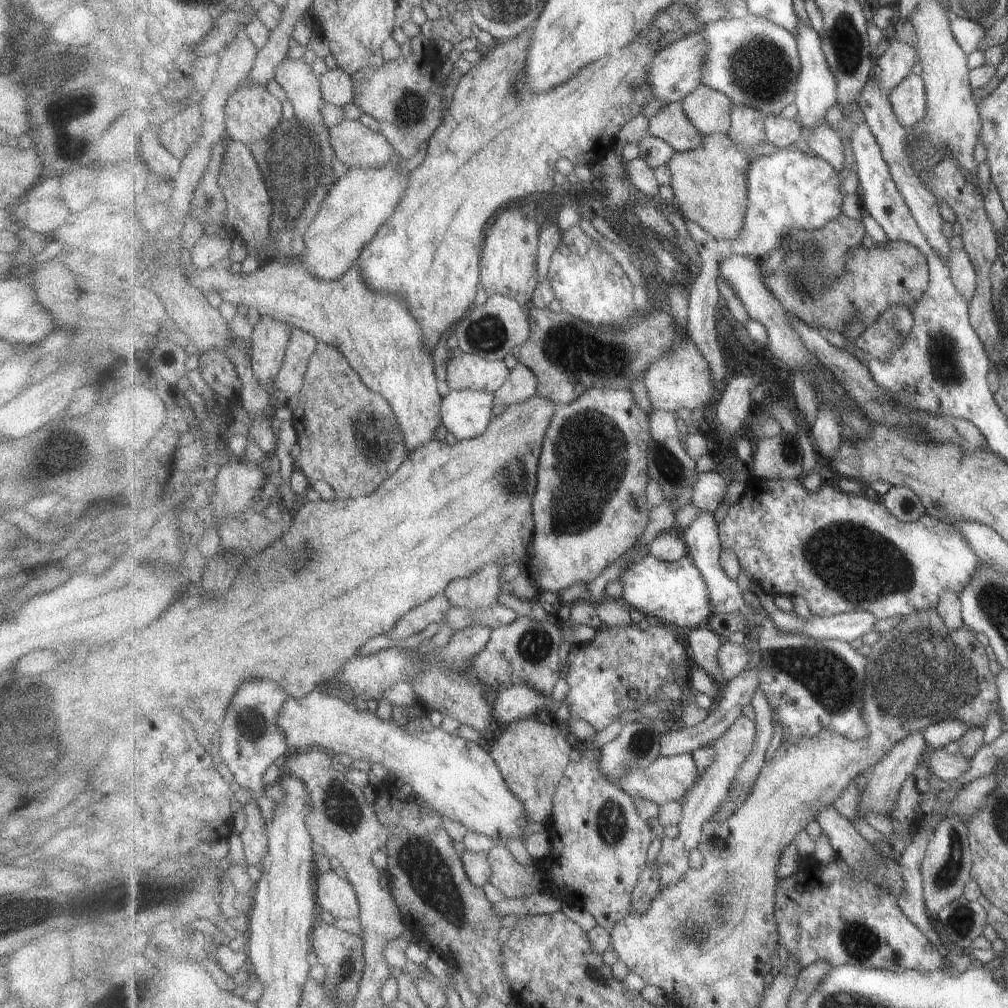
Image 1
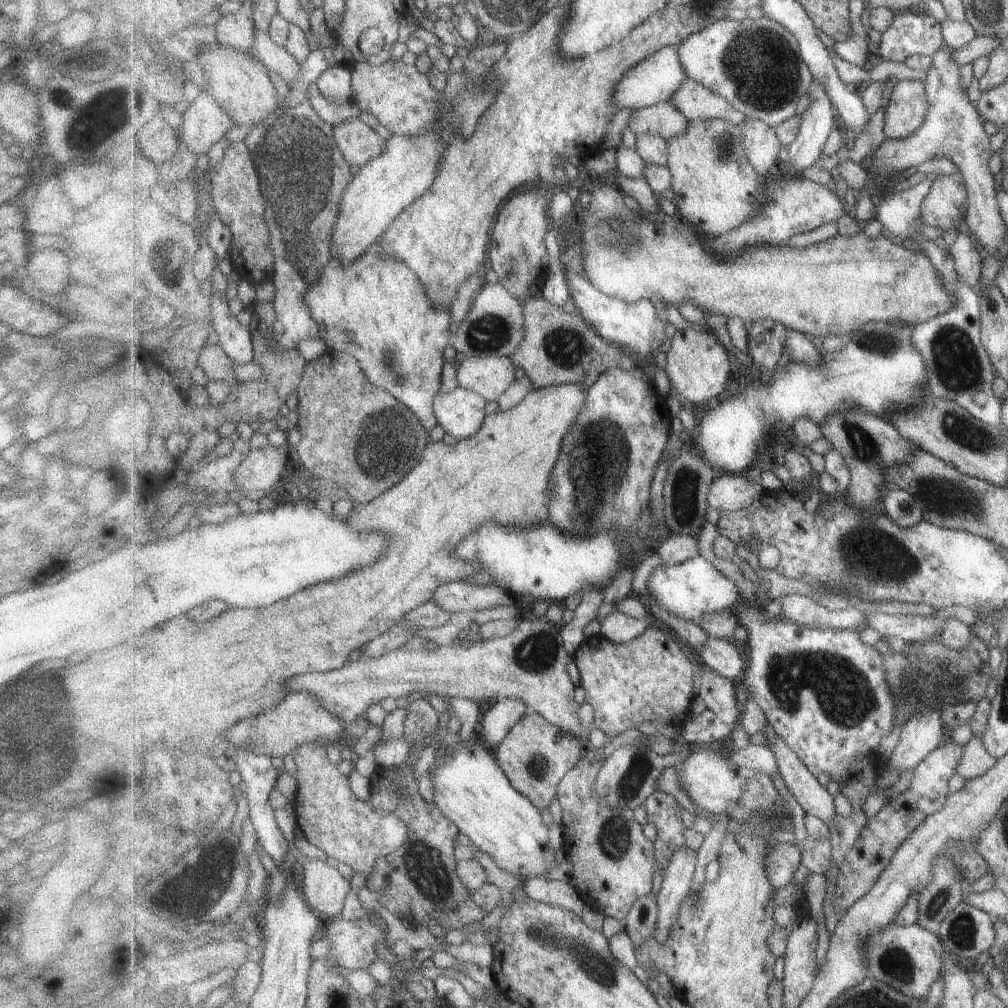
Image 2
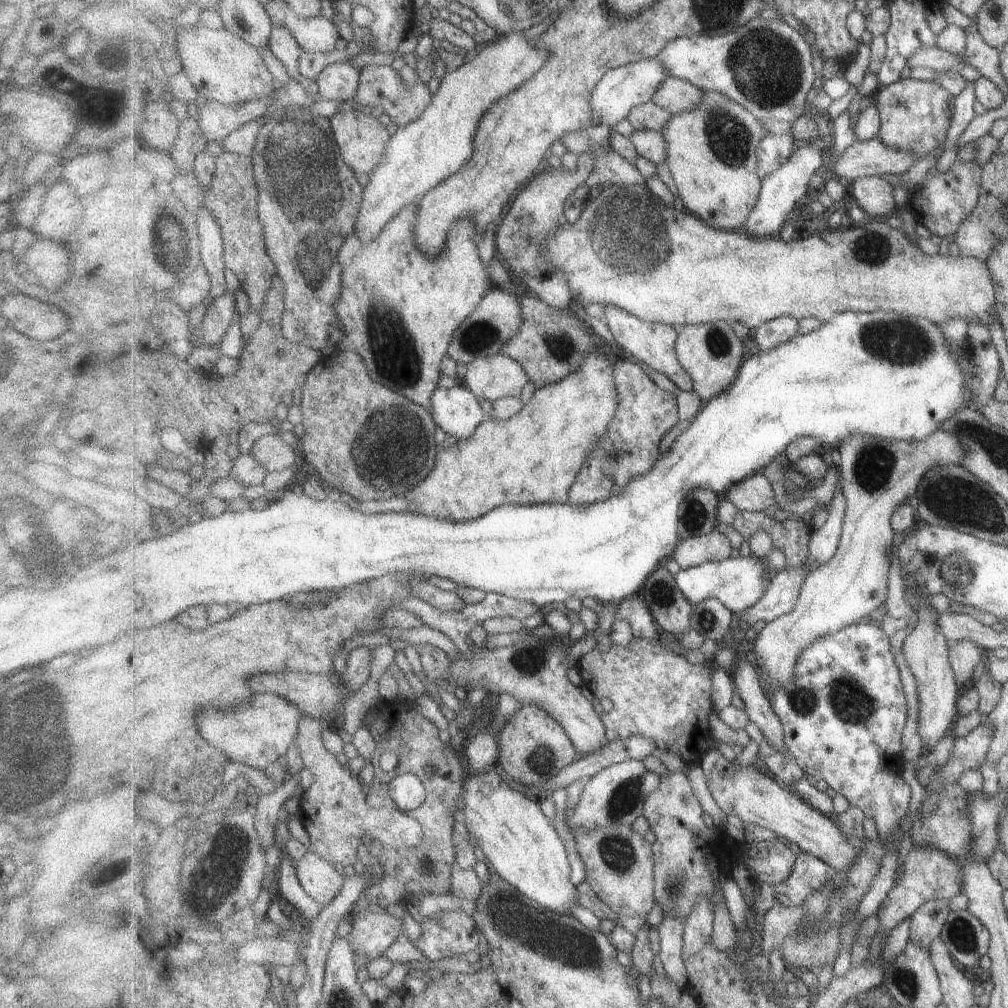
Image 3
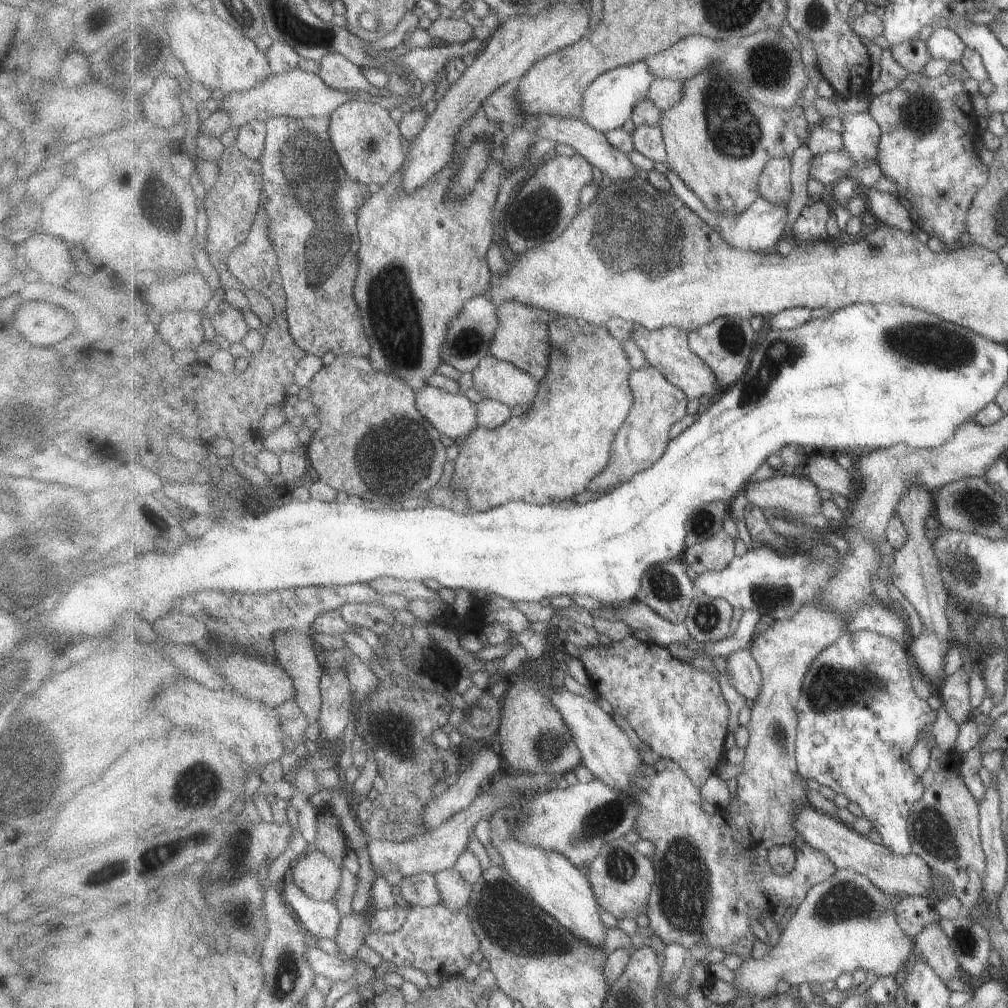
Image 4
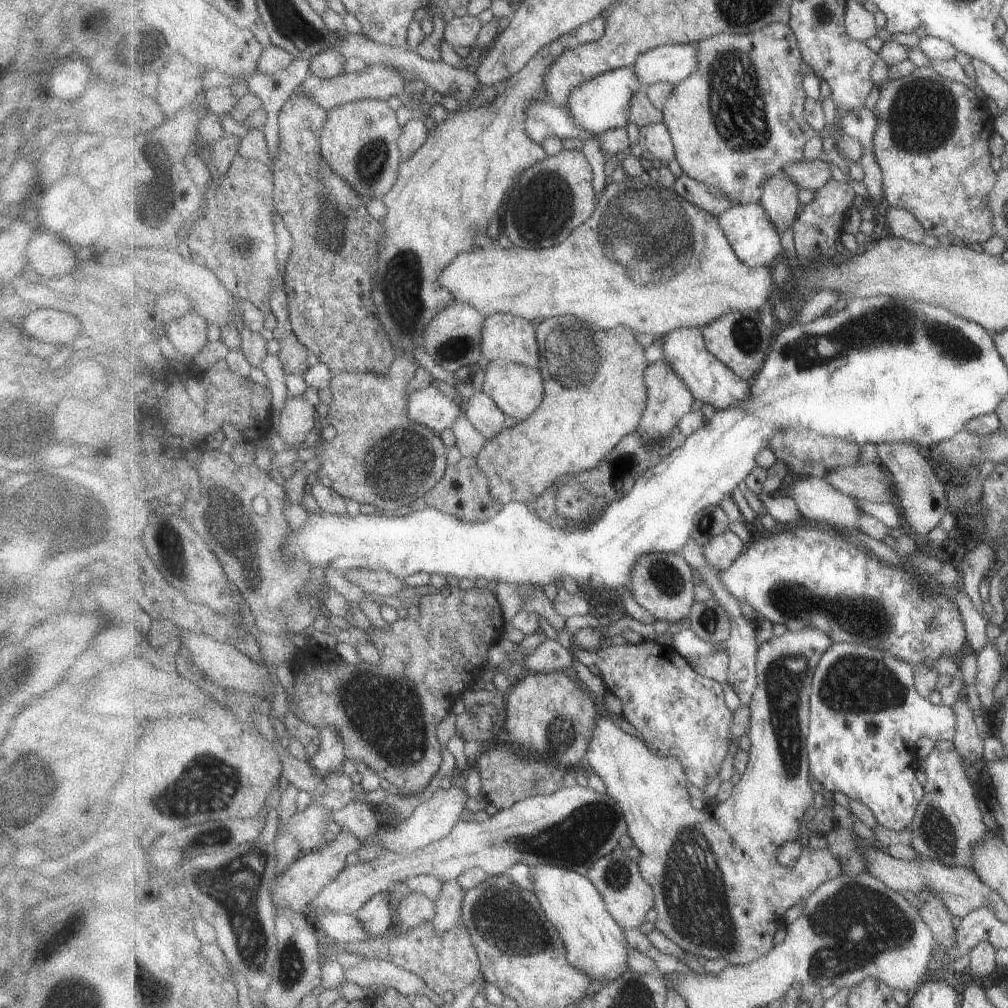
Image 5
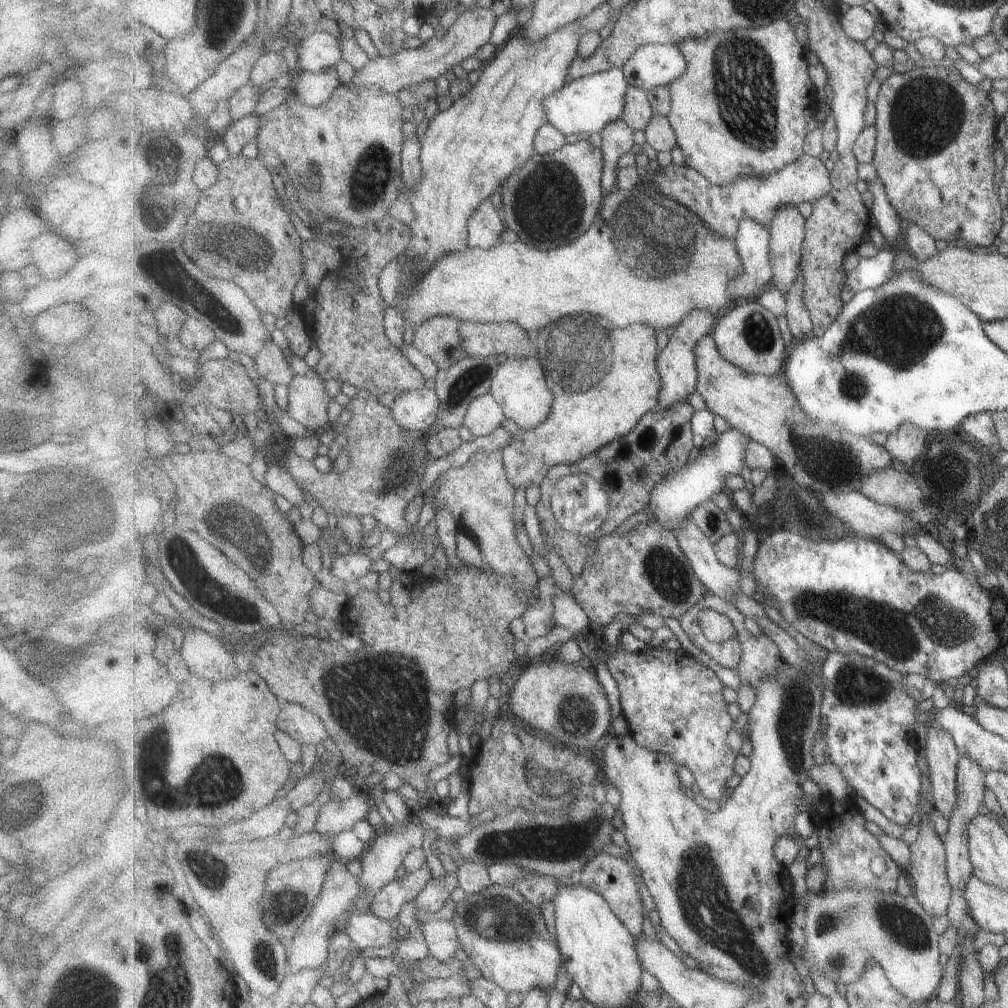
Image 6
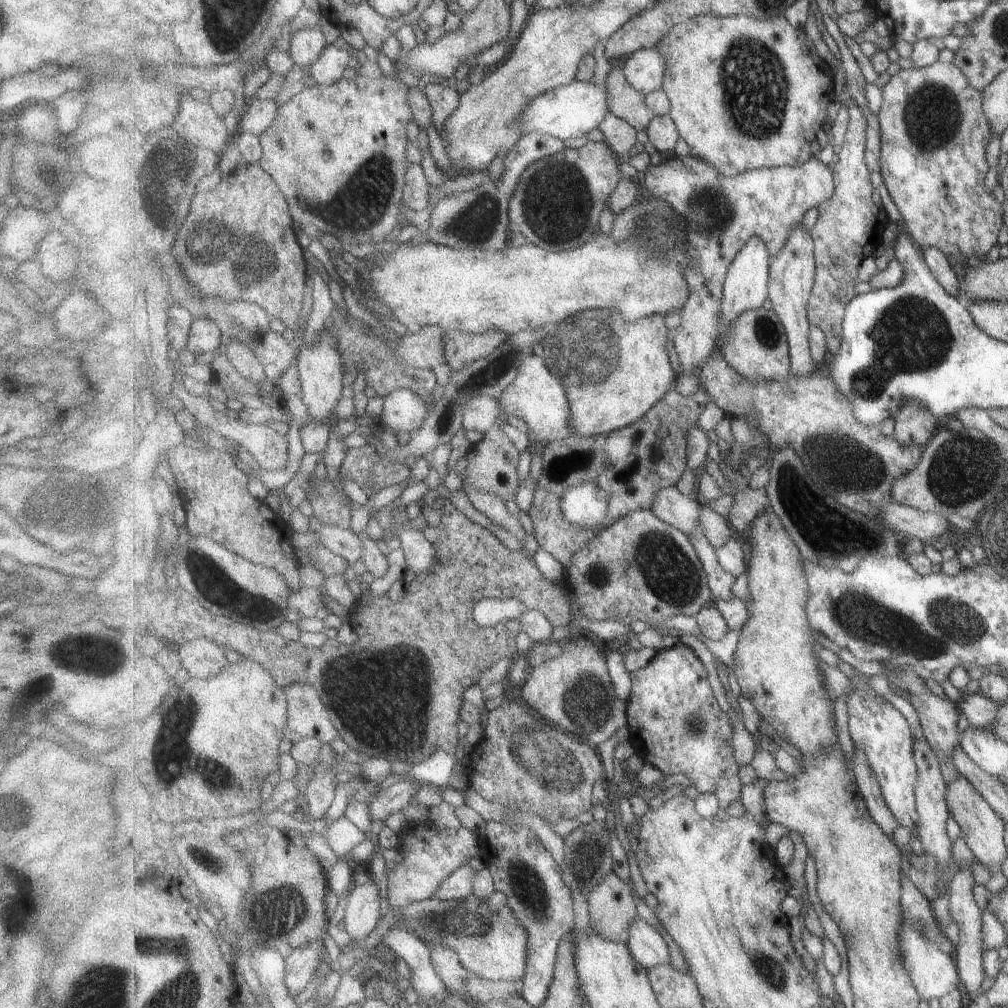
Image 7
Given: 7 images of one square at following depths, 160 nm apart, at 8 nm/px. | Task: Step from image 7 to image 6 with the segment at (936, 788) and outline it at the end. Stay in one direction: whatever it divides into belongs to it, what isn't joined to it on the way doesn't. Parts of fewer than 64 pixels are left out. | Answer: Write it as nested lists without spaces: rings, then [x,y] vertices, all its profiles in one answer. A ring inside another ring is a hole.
[[[927,773],[923,776],[922,798],[920,809],[923,812],[921,821],[921,834],[911,844],[911,866],[906,873],[913,888],[913,895],[921,902],[921,906],[928,912],[929,916],[948,916],[949,906],[952,904],[953,890],[948,878],[948,866],[946,859],[946,848],[944,840],[941,840],[934,824],[929,819],[929,814],[935,809],[933,796],[931,796],[931,780]]]

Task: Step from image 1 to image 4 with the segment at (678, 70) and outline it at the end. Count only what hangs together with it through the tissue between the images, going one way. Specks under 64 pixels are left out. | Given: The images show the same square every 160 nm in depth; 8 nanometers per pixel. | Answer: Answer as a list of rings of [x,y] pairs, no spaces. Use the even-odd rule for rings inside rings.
[[[645,61],[617,67],[603,73],[585,89],[582,98],[583,114],[580,118],[602,133],[620,129],[632,118],[636,106],[648,98],[649,89],[652,88],[656,78],[657,76],[649,70],[649,65]]]

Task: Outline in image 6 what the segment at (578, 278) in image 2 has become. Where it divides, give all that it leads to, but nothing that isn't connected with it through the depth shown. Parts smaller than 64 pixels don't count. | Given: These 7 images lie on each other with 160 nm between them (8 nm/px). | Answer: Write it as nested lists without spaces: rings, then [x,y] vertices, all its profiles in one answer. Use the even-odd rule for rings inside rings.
[[[707,334],[696,343],[698,384],[696,391],[701,394],[706,402],[706,409],[713,414],[722,417],[730,425],[743,430],[751,438],[751,441],[759,442],[767,446],[778,460],[778,468],[790,475],[797,484],[811,488],[813,492],[829,490],[839,494],[839,486],[843,492],[849,493],[861,488],[861,478],[865,474],[872,474],[875,470],[889,469],[893,466],[893,456],[873,442],[871,436],[857,437],[857,434],[846,433],[841,426],[822,425],[821,422],[813,422],[805,410],[801,410],[801,404],[785,378],[780,374],[775,377],[748,373],[740,367],[728,362],[717,348],[712,334]]]

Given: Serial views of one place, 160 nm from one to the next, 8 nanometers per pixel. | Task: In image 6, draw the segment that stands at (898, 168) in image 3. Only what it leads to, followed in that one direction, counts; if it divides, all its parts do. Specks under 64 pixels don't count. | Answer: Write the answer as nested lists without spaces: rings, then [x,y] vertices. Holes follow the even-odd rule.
[[[804,155],[796,162],[785,166],[785,169],[765,176],[765,178],[740,178],[729,186],[719,186],[709,182],[704,175],[689,166],[677,166],[671,163],[661,169],[654,180],[666,196],[675,198],[681,206],[688,207],[695,214],[703,218],[717,234],[725,234],[727,238],[737,236],[740,230],[740,221],[743,218],[753,218],[761,224],[769,225],[773,221],[773,214],[777,214],[779,206],[801,204],[807,202],[814,204],[824,198],[833,189],[832,175],[825,168],[819,158]]]

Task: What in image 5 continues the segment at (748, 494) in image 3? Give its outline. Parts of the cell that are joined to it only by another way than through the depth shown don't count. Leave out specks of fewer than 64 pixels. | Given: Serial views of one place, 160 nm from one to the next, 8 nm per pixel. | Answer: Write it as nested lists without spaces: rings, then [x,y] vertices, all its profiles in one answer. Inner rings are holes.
[[[799,476],[785,488],[786,496],[795,499],[803,516],[827,524],[840,526],[849,531],[859,530],[859,516],[863,509],[858,499],[837,490],[829,481],[817,477]]]

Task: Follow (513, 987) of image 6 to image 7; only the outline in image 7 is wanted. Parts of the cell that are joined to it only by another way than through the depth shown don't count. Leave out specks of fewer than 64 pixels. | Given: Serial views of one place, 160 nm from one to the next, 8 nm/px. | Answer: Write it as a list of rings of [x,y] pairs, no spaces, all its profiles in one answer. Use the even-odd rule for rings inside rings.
[[[495,891],[495,894],[492,894],[489,898],[477,898],[475,895],[469,896],[469,899],[461,899],[461,900],[439,900],[435,897],[431,897],[422,901],[412,902],[403,908],[397,909],[402,915],[402,918],[399,920],[398,924],[413,931],[423,942],[428,943],[432,950],[433,947],[447,947],[451,950],[454,950],[458,957],[461,959],[463,966],[468,968],[471,973],[476,974],[477,976],[483,977],[484,979],[491,979],[492,981],[516,981],[519,978],[523,978],[524,974],[527,973],[528,970],[528,946],[529,946],[529,938],[528,938],[528,930],[523,926],[523,923],[516,918],[513,910],[507,904],[506,894],[503,894],[501,891]]]

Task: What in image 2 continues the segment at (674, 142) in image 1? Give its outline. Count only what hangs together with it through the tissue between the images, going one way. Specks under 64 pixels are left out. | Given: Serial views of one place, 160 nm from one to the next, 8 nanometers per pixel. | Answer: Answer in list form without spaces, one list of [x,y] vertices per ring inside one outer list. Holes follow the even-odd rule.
[[[665,101],[636,109],[627,126],[631,127],[637,136],[645,133],[670,139],[684,133],[689,124],[690,120],[677,110],[677,107]]]

